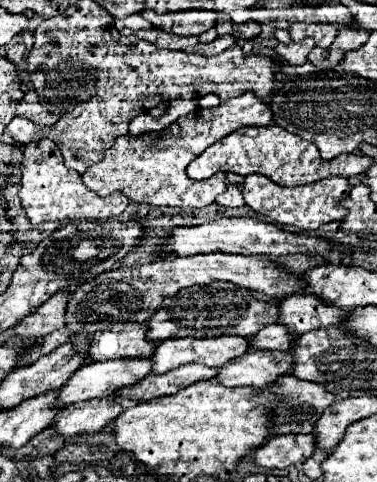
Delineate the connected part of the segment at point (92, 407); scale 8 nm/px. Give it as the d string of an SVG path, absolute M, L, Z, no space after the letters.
M103 397L73 403L71 407L63 407L57 415L57 433L61 435L79 435L79 433L97 433L111 421L115 421L121 413L119 399Z

